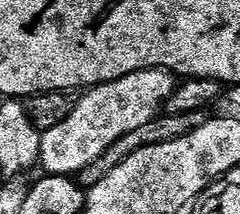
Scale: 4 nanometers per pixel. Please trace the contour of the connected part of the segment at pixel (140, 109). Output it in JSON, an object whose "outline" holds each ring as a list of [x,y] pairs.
{"outline":[[[144,68],[135,74],[127,74],[88,89],[64,122],[42,132],[40,167],[45,167],[44,171],[50,176],[76,177],[77,173],[91,166],[91,162],[111,150],[111,146],[115,146],[123,134],[131,134],[131,130],[162,115],[177,91],[178,83],[178,77],[166,68]]]}

